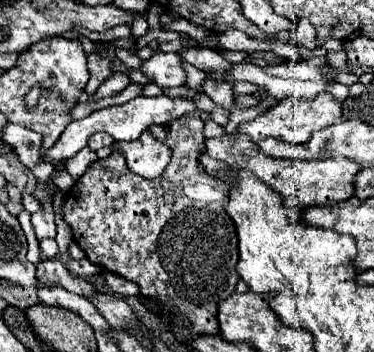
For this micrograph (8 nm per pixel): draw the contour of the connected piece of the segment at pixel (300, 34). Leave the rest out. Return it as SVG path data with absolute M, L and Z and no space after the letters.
M301 18L297 22L297 29L294 41L307 49L317 48L315 43L316 30L314 26L305 18Z

